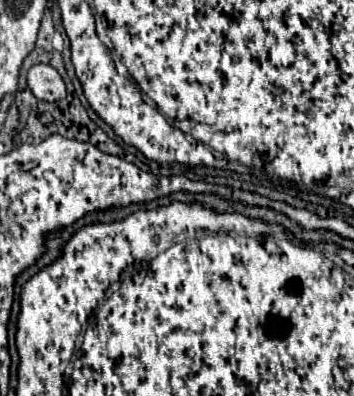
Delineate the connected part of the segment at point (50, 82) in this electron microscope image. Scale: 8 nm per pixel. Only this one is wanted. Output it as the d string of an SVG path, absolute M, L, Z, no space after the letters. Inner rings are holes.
M32 65L28 71L28 87L44 101L58 101L66 97L66 85L52 65Z

